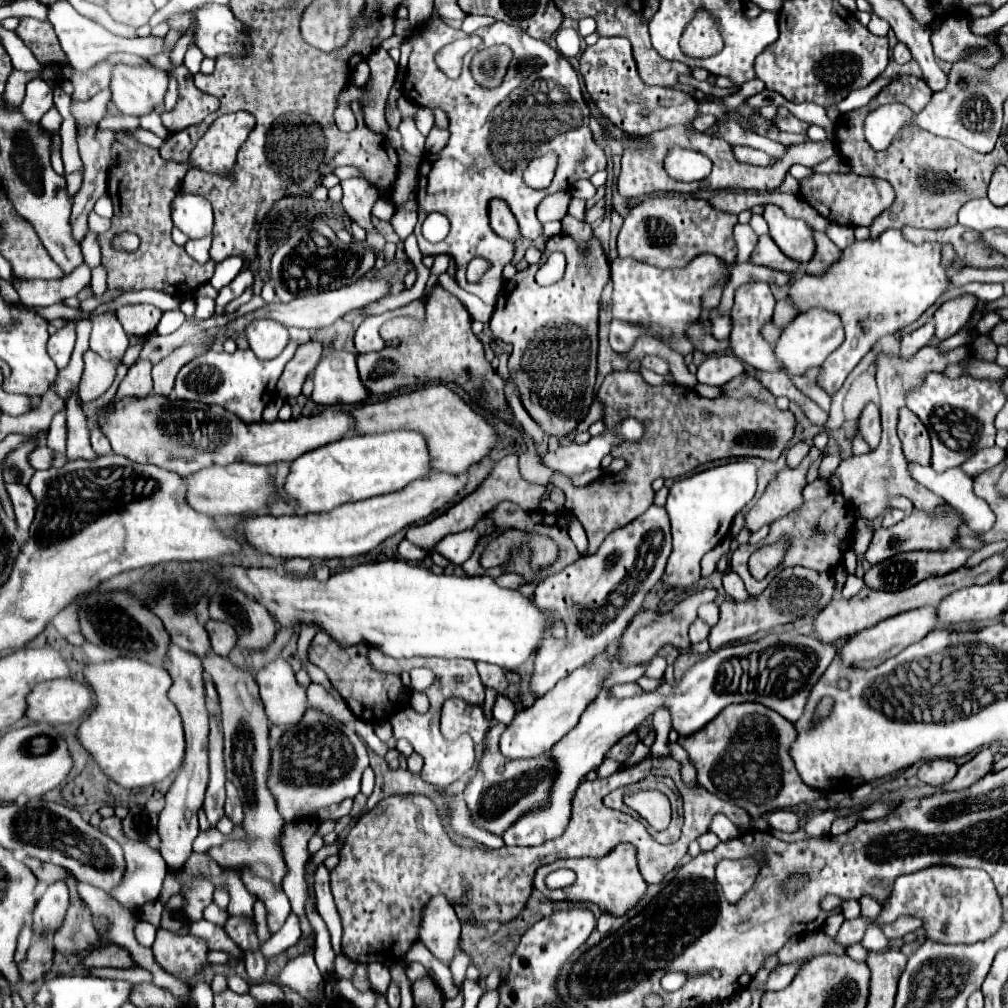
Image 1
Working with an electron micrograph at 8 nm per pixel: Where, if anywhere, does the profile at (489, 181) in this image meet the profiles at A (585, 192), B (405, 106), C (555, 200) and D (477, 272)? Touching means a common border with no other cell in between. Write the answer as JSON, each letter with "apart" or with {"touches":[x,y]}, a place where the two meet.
{"A":{"touches":[577,181]},"B":{"touches":[410,100]},"C":{"touches":[542,200]},"D":{"touches":[483,275]}}

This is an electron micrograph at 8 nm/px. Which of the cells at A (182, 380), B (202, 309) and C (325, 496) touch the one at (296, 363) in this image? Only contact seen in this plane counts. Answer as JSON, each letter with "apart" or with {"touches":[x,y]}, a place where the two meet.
{"A":{"touches":[284,368]},"B":"apart","C":"apart"}

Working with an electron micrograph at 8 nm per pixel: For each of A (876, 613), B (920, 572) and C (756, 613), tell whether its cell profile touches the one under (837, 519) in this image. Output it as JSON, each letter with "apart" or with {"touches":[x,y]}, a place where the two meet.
{"A":"apart","B":"apart","C":{"touches":[806,567]}}

